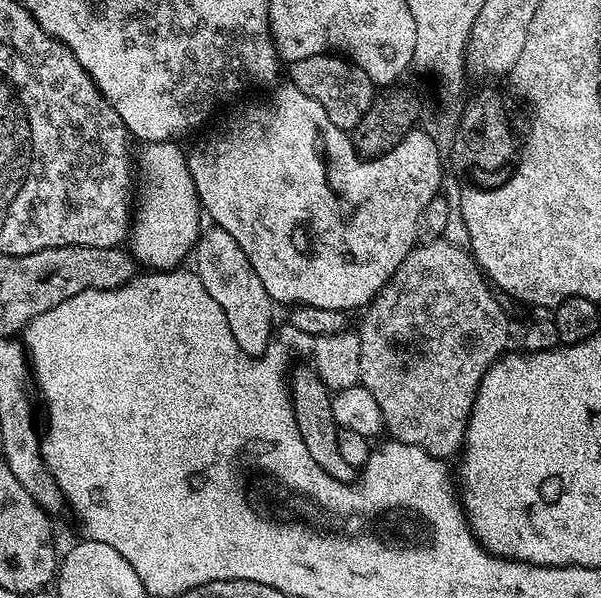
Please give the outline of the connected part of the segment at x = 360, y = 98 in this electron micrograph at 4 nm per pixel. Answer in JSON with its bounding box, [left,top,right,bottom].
[289,53,377,133]

